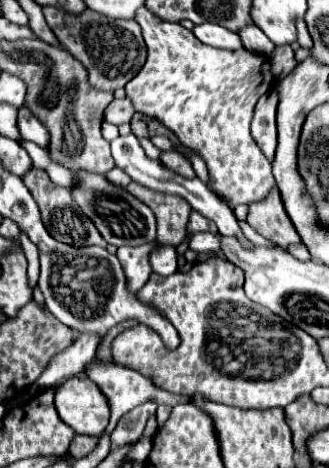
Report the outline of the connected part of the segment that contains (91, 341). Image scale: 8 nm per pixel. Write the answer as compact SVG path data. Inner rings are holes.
M77 335L73 345L69 349L63 349L57 353L41 373L41 379L37 379L39 387L53 387L59 379L67 375L77 375L87 361L95 357L97 349L97 337L95 335Z

